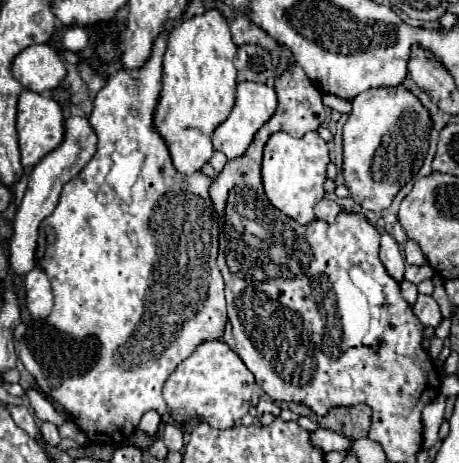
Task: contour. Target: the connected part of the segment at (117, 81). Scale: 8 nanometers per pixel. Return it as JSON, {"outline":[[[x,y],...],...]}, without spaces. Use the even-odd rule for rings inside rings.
{"outline":[[[170,21],[166,25],[166,31],[154,43],[152,57],[140,69],[134,69],[134,71],[120,69],[116,75],[112,75],[106,81],[106,85],[94,97],[94,107],[92,107],[88,121],[90,121],[90,127],[94,129],[94,133],[98,137],[96,153],[90,159],[90,163],[72,181],[68,181],[64,185],[56,209],[52,211],[52,215],[48,215],[40,223],[40,231],[38,231],[40,237],[38,237],[36,259],[38,259],[38,265],[44,269],[44,273],[48,275],[50,285],[52,285],[52,295],[54,295],[54,307],[52,307],[52,313],[48,315],[46,321],[52,327],[56,327],[60,333],[66,333],[74,339],[94,337],[98,341],[98,361],[94,363],[94,367],[90,367],[86,371],[86,375],[76,375],[76,377],[64,379],[60,383],[60,387],[52,389],[52,397],[72,415],[74,423],[80,427],[80,431],[90,441],[106,443],[106,445],[114,445],[114,447],[118,447],[124,439],[128,439],[136,431],[136,427],[138,427],[138,423],[146,411],[154,409],[160,415],[168,415],[168,407],[166,407],[166,401],[162,397],[162,385],[168,379],[168,373],[172,373],[172,369],[176,369],[176,365],[180,361],[184,361],[184,357],[188,357],[188,353],[192,353],[192,349],[196,349],[196,345],[200,345],[200,341],[222,337],[224,323],[226,323],[224,281],[222,281],[220,269],[216,265],[218,217],[216,217],[214,205],[212,205],[210,195],[208,195],[208,187],[210,187],[212,179],[208,175],[204,175],[202,171],[196,171],[192,175],[178,173],[172,165],[166,141],[154,129],[154,111],[156,111],[160,89],[162,89],[162,55],[164,55],[164,47],[166,47],[166,37],[174,25],[176,25],[176,21]]]}

